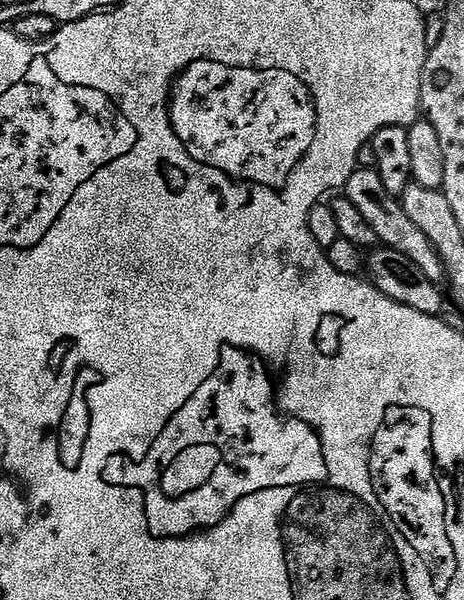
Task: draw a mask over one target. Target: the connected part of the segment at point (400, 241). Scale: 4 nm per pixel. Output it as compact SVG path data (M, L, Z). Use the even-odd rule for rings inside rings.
M356 169L355 175L349 179L345 187L345 196L355 205L357 212L365 216L365 224L377 232L380 243L388 250L401 252L429 281L439 284L444 281L443 265L433 248L431 241L425 236L409 216L405 216L402 201L396 195L385 192L385 184L381 184L381 176L372 169Z

